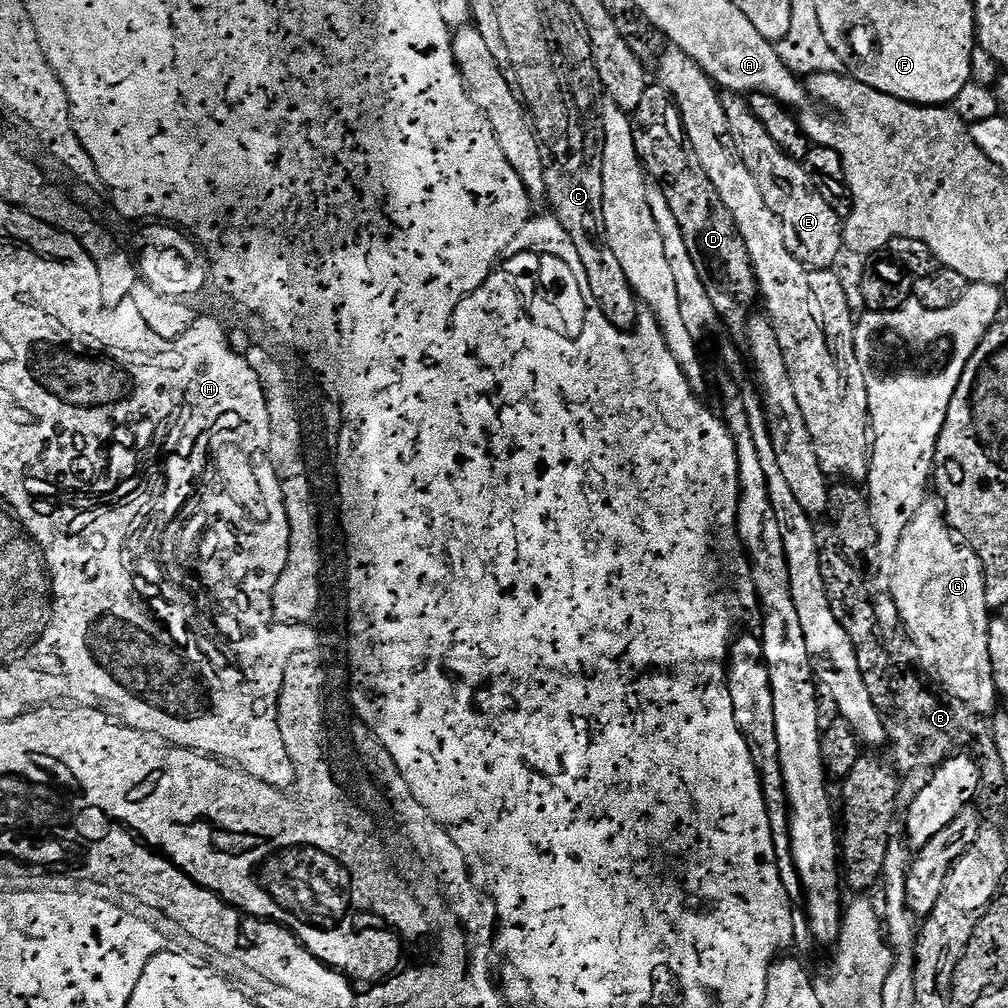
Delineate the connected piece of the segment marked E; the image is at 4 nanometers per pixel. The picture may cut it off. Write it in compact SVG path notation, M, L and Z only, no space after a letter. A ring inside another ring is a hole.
M724 90L721 91L720 101L722 110L726 110L728 135L732 147L736 149L746 170L754 174L754 182L758 182L758 190L762 190L766 206L782 214L786 246L790 254L794 254L794 258L798 258L809 268L831 269L840 252L845 251L842 218L830 206L830 202L822 198L807 167L780 149L779 142L768 133L771 132L769 125L761 122L756 116L747 95Z

